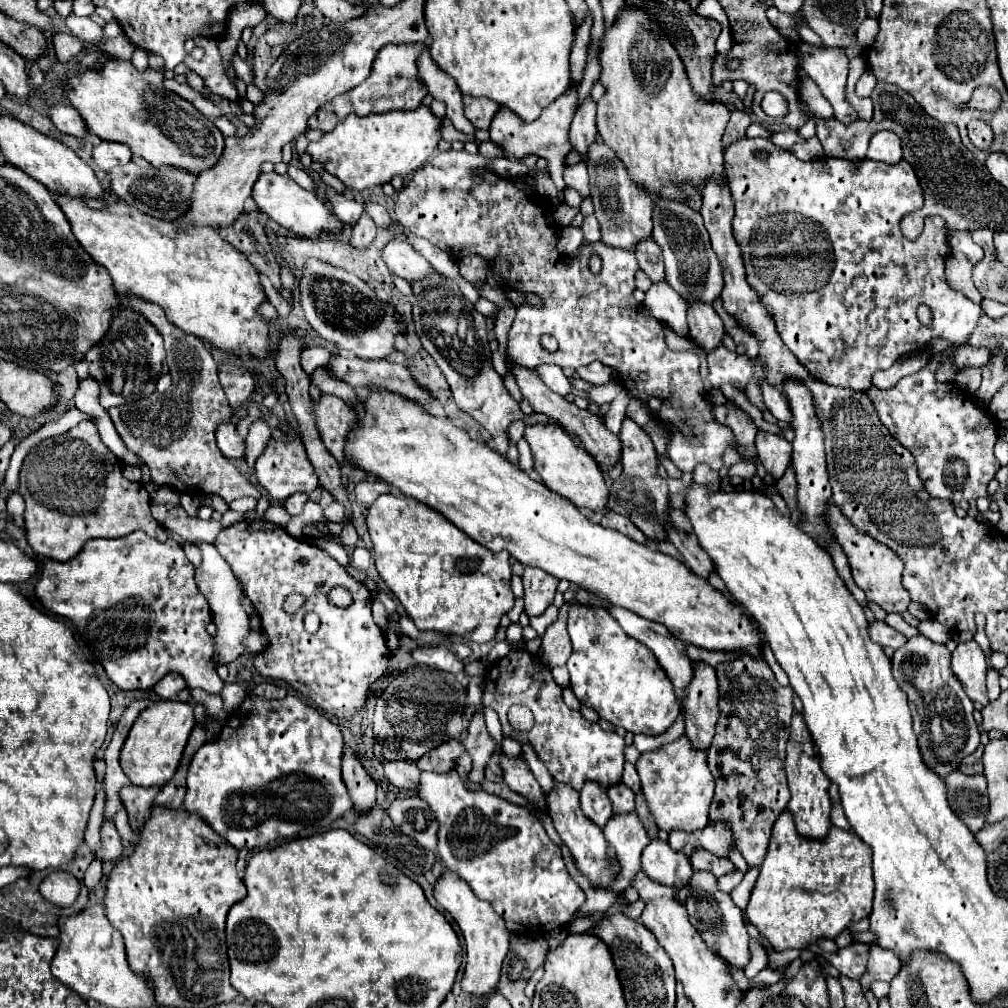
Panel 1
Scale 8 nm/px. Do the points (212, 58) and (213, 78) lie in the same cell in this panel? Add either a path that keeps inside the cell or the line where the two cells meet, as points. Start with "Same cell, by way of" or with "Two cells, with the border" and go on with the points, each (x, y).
Same cell, by way of (214, 69)

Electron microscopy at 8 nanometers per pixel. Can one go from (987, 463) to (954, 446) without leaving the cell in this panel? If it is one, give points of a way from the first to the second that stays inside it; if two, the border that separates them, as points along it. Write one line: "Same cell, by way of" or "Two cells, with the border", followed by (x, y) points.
Same cell, by way of (971, 455)

